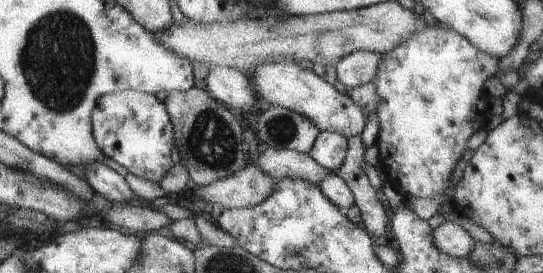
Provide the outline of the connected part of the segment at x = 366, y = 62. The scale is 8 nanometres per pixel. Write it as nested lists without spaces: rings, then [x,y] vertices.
[[[354,50],[339,59],[333,67],[337,80],[350,89],[372,81],[379,66],[381,54],[366,50]]]

